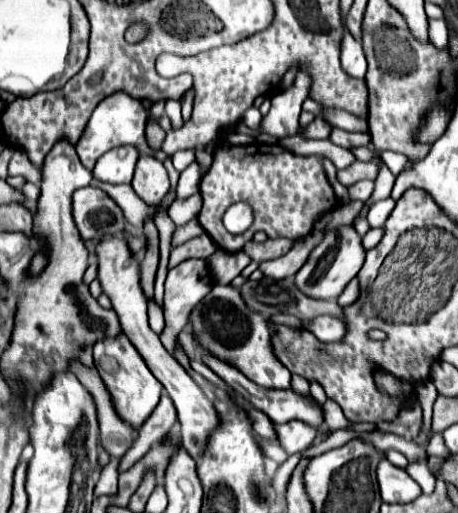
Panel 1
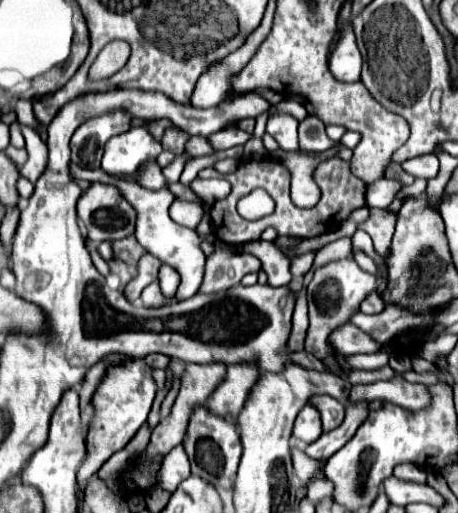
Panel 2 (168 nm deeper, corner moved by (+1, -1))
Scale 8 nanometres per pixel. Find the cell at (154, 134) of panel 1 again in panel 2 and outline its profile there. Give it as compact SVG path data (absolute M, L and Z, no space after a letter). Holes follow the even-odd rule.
M149 159L145 165L141 165L137 175L139 175L139 185L143 185L147 189L163 189L165 187L165 177L155 159Z

